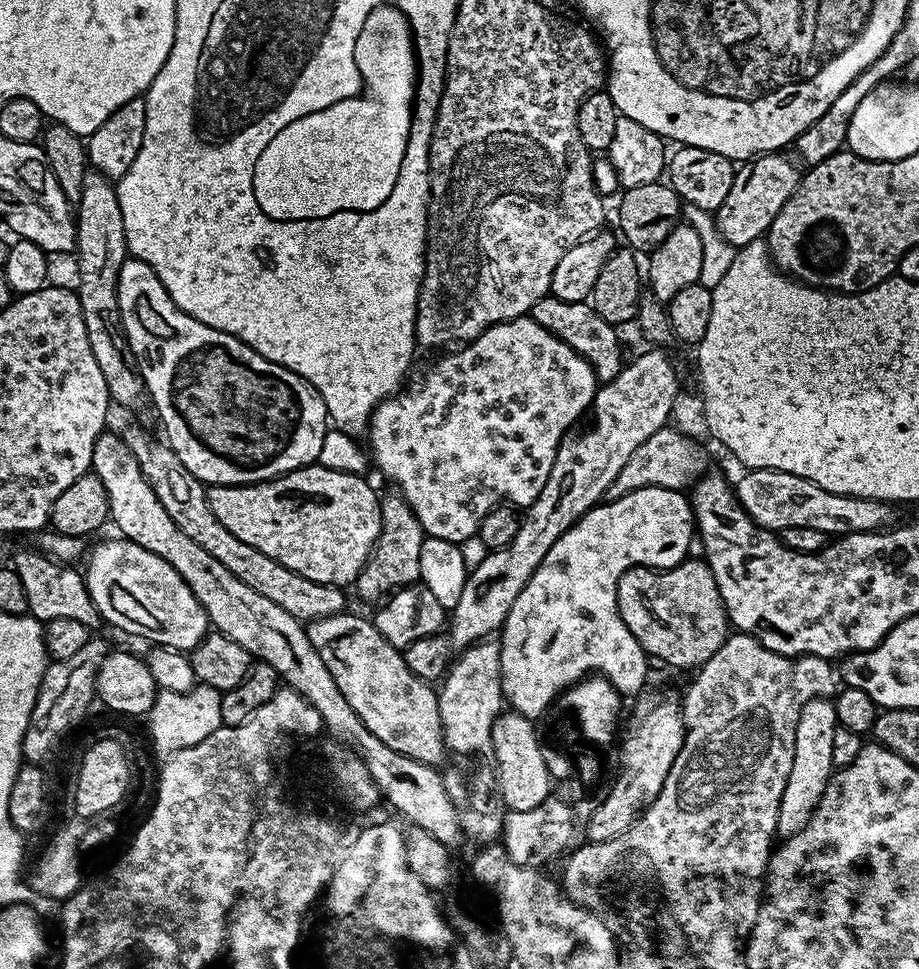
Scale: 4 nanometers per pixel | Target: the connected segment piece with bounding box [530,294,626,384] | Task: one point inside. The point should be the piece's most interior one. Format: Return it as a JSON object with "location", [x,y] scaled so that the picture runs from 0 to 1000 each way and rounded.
{"location":[627,333]}

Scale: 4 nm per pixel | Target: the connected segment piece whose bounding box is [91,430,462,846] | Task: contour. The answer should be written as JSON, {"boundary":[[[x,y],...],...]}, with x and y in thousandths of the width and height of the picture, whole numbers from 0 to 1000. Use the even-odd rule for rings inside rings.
{"boundary":[[[121,444],[110,446],[102,456],[99,486],[111,497],[118,515],[118,531],[131,548],[127,550],[134,556],[163,568],[163,572],[172,572],[172,576],[185,580],[224,630],[227,645],[259,663],[259,667],[263,667],[263,671],[271,673],[282,684],[298,687],[306,703],[346,733],[349,748],[355,753],[357,751],[363,763],[370,764],[366,766],[396,783],[398,795],[403,795],[403,803],[407,803],[420,830],[422,826],[424,833],[432,834],[445,846],[445,851],[472,861],[477,869],[495,872],[495,867],[503,863],[501,841],[494,828],[490,828],[490,819],[485,819],[482,800],[469,788],[460,788],[442,778],[433,778],[433,774],[424,774],[420,766],[411,766],[411,762],[398,753],[394,741],[385,737],[381,724],[376,724],[372,712],[368,712],[363,696],[359,696],[359,691],[355,691],[355,683],[346,679],[346,671],[342,671],[337,663],[334,647],[320,638],[316,630],[307,630],[303,621],[294,621],[294,617],[268,605],[263,596],[255,596],[255,592],[250,592],[250,588],[246,588],[233,572],[220,568],[211,555],[202,555],[202,551],[189,543],[189,535],[181,530],[176,518],[172,518],[172,510],[163,506],[132,449],[126,447],[125,450]]]}

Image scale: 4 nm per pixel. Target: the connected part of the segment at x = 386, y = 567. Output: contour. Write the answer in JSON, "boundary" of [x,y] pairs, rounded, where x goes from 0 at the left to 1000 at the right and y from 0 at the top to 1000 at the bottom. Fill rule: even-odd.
{"boundary":[[[428,510],[418,512],[413,517],[413,550],[409,562],[397,580],[392,594],[387,598],[385,610],[396,619],[417,620],[432,611],[434,607],[442,607],[457,599],[457,585],[459,584],[459,559],[462,556],[459,543],[446,526],[439,512]]]}

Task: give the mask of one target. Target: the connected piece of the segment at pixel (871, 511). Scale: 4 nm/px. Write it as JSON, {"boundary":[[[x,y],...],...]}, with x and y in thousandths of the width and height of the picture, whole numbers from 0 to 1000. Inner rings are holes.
{"boundary":[[[819,483],[808,489],[811,491],[799,499],[802,517],[815,535],[830,545],[848,547],[860,543],[881,543],[898,551],[917,551],[955,549],[972,540],[972,521],[960,516],[903,510],[903,506],[894,506],[894,502],[884,495],[868,493],[864,489],[855,489],[841,483]]]}

